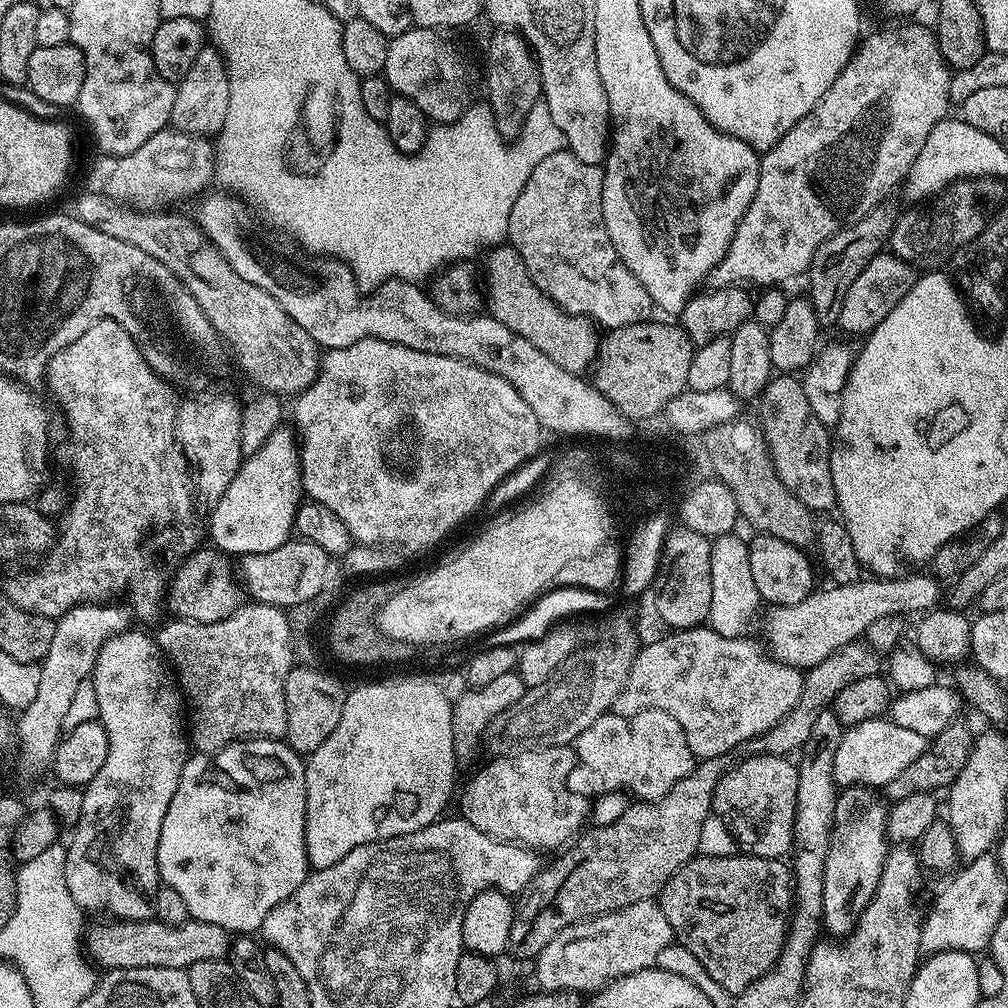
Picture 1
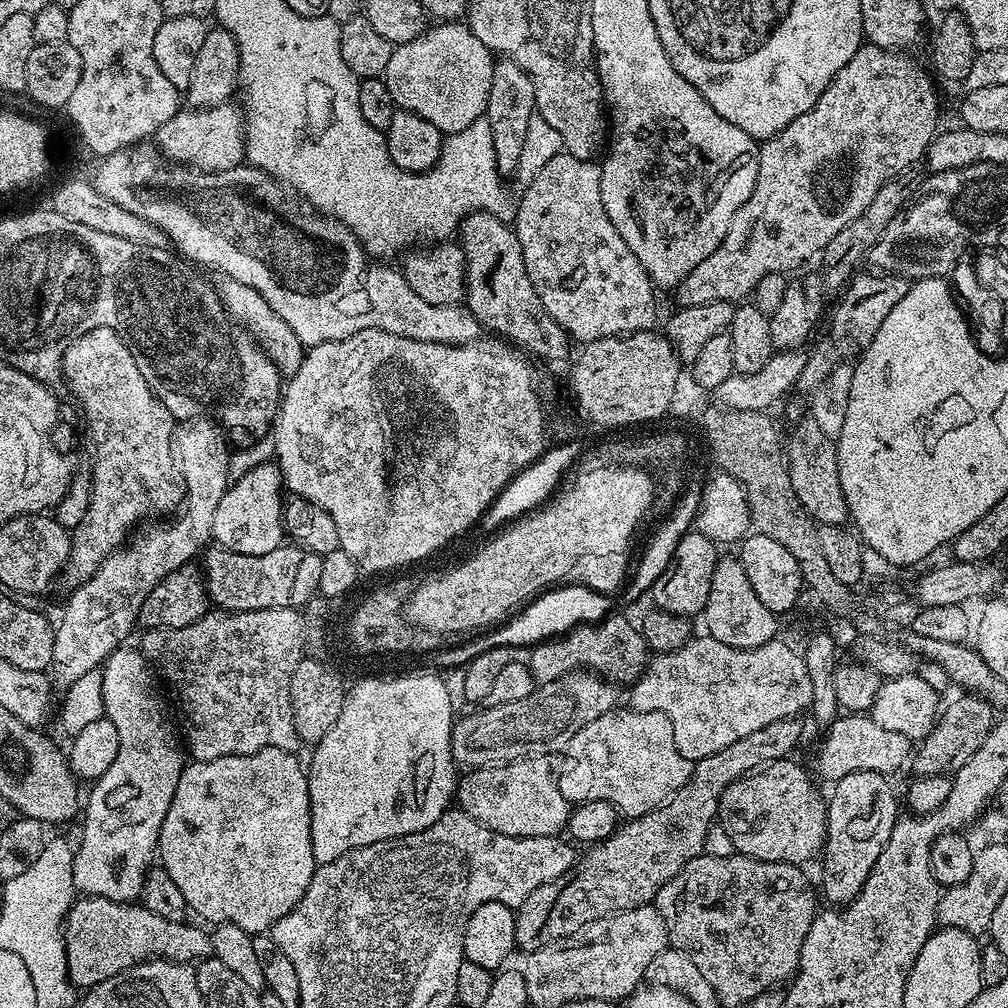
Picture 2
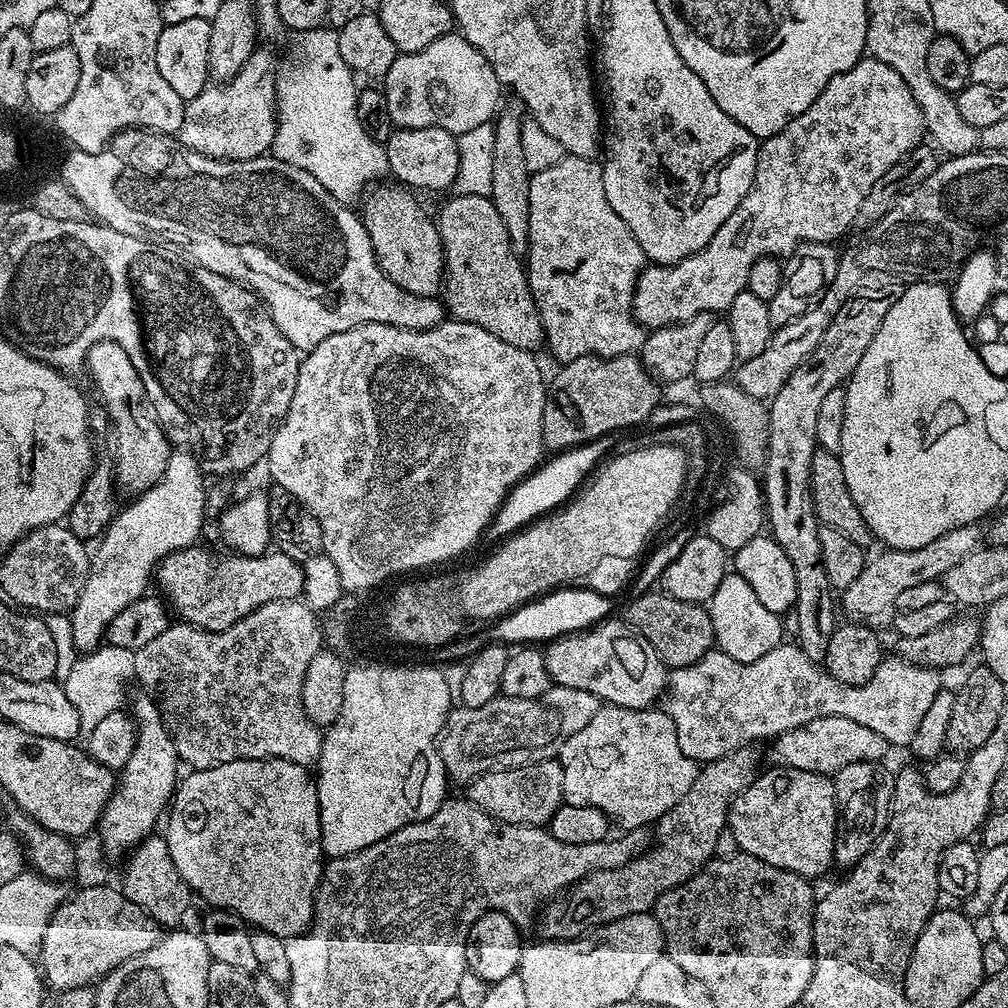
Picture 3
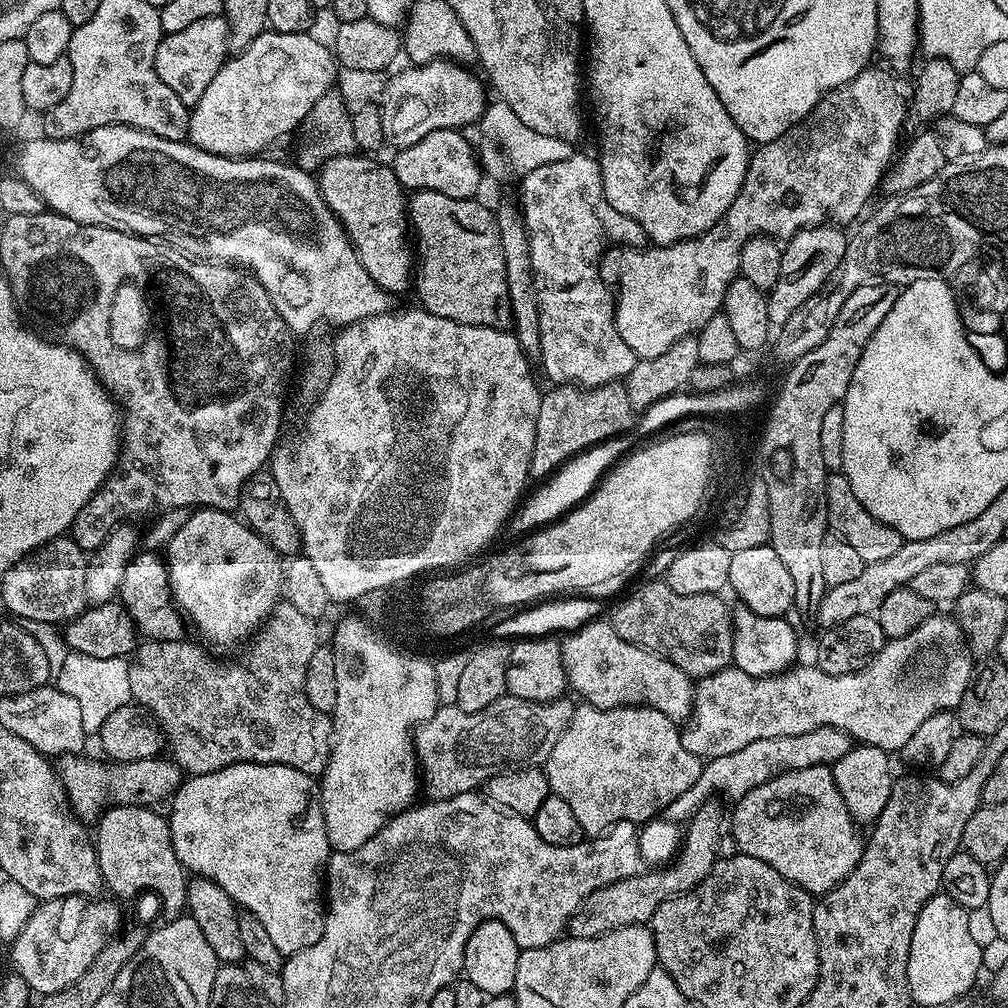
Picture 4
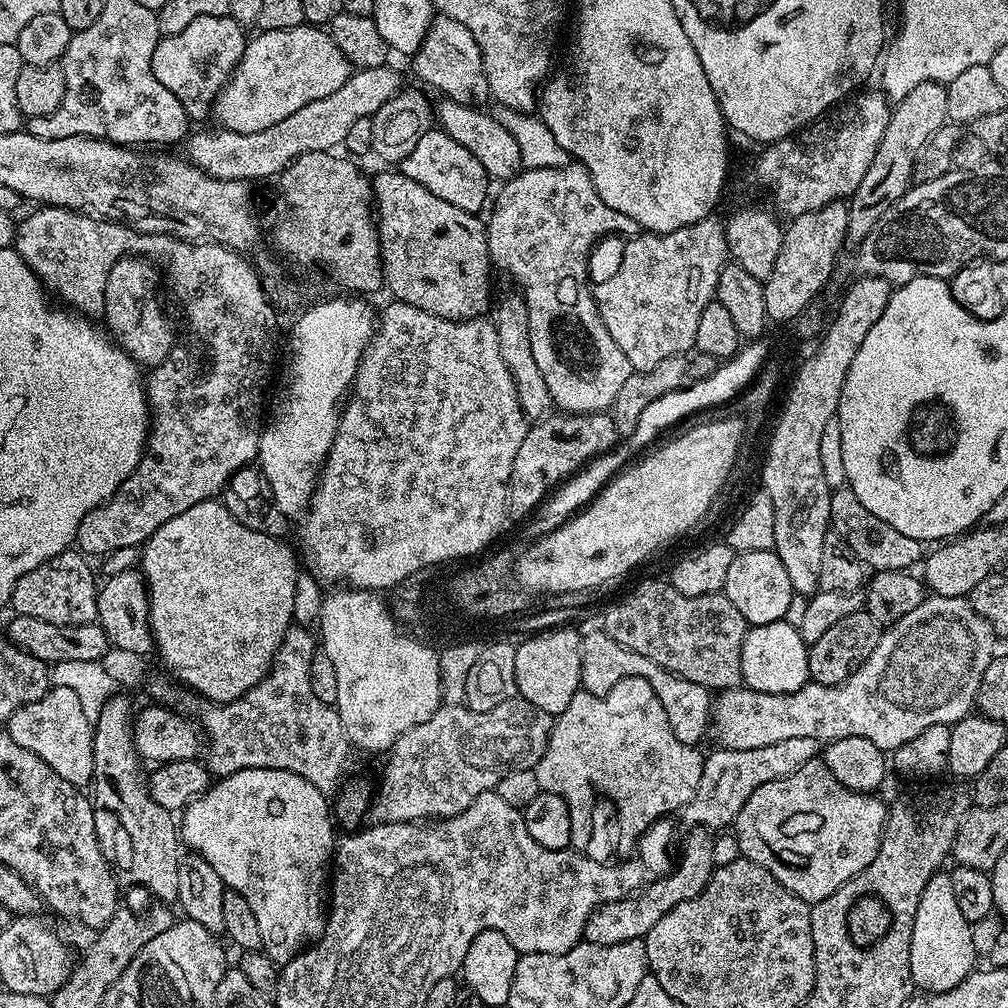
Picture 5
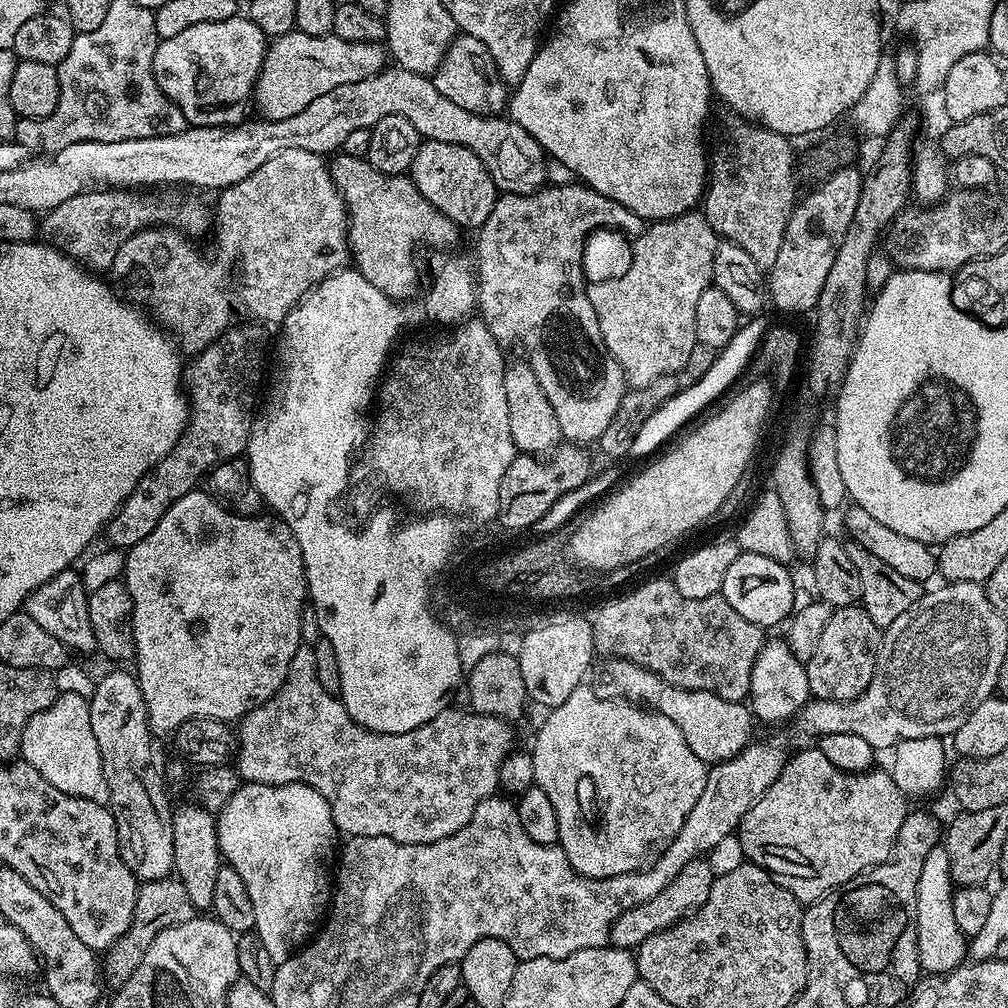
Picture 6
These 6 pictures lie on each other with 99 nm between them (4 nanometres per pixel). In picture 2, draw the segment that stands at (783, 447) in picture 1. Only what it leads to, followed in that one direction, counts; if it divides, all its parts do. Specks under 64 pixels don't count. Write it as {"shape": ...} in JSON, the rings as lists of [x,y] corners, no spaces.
{"shape":[[[804,418],[804,421],[793,430],[792,437],[789,440],[787,437],[786,463],[794,494],[817,525],[849,523],[846,494],[842,494],[838,478],[836,446],[833,437],[822,434],[818,422]]]}

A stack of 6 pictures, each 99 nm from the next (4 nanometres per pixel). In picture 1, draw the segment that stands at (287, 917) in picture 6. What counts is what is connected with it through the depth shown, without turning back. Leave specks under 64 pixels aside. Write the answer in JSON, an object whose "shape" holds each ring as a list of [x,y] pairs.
{"shape":[[[248,738],[234,740],[227,744],[222,750],[211,754],[189,755],[182,778],[178,782],[178,790],[174,790],[174,798],[170,798],[170,810],[166,810],[166,818],[162,818],[162,834],[158,842],[158,870],[161,881],[167,887],[174,890],[174,894],[179,894],[186,901],[186,910],[189,917],[202,922],[214,922],[214,926],[222,926],[230,934],[256,934],[259,933],[262,922],[266,922],[266,914],[278,906],[302,882],[310,871],[308,855],[306,854],[306,842],[304,841],[304,831],[306,830],[306,774],[304,773],[305,761],[301,759],[292,768],[292,776],[288,776],[288,768],[268,768],[268,760],[276,760],[276,756],[264,756],[260,748],[256,752],[248,752]]]}

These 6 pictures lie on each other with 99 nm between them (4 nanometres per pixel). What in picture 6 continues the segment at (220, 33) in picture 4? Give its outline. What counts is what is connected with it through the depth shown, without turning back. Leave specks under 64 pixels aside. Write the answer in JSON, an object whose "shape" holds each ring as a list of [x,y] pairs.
{"shape":[[[244,14],[231,16],[226,22],[198,22],[198,26],[189,26],[182,30],[182,34],[157,43],[152,67],[154,78],[166,98],[170,98],[170,102],[174,102],[178,110],[182,110],[189,125],[226,128],[229,124],[243,124],[250,112],[250,101],[254,96],[256,80],[260,76],[269,43],[269,37],[258,30],[258,26],[254,26],[254,22]]]}

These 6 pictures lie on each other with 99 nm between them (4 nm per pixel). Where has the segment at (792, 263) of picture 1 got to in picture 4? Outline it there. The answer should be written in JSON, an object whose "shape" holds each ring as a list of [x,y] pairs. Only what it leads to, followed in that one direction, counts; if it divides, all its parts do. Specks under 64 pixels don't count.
{"shape":[[[869,66],[864,71],[854,77],[850,82],[846,82],[842,86],[838,86],[834,91],[828,92],[822,99],[816,103],[814,110],[799,124],[794,125],[790,130],[786,130],[786,134],[782,134],[778,138],[774,138],[769,144],[759,145],[751,153],[748,161],[748,173],[744,179],[744,185],[740,187],[738,198],[734,198],[734,202],[730,206],[727,216],[722,221],[722,228],[728,233],[725,236],[716,236],[717,234],[705,234],[697,236],[694,240],[683,240],[682,242],[674,242],[673,244],[657,244],[655,246],[640,246],[635,250],[628,250],[624,257],[620,260],[620,289],[617,287],[614,292],[616,301],[616,329],[618,334],[622,334],[622,342],[626,342],[626,346],[630,346],[630,350],[634,350],[637,358],[649,360],[650,358],[658,358],[658,354],[666,354],[666,350],[670,350],[670,346],[674,346],[674,342],[678,342],[682,338],[699,332],[702,326],[706,326],[706,322],[710,322],[710,318],[714,318],[724,307],[724,299],[726,298],[726,290],[730,286],[730,282],[734,282],[740,275],[740,255],[742,254],[742,246],[750,238],[755,236],[770,236],[773,238],[787,238],[793,236],[795,232],[800,232],[803,228],[813,228],[819,224],[827,224],[829,222],[837,226],[848,226],[848,223],[863,210],[868,204],[868,199],[875,194],[876,188],[881,187],[885,172],[888,171],[894,157],[898,152],[896,143],[900,140],[900,131],[904,128],[904,112],[906,116],[906,96],[900,93],[900,88],[877,66]]]}

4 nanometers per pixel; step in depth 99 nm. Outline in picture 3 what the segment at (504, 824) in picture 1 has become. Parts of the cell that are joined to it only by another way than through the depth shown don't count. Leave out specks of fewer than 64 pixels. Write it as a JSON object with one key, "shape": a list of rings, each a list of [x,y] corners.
{"shape":[[[555,759],[524,764],[520,768],[503,768],[501,772],[484,772],[475,777],[467,788],[468,803],[503,824],[547,825],[564,800],[562,770]]]}

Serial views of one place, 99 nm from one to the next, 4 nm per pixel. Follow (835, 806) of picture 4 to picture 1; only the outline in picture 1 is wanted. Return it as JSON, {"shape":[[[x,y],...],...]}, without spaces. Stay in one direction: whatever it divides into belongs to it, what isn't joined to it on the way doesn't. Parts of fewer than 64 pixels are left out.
{"shape":[[[748,754],[743,758],[729,767],[712,791],[712,811],[726,822],[741,853],[771,860],[787,857],[792,852],[800,769],[786,756]]]}

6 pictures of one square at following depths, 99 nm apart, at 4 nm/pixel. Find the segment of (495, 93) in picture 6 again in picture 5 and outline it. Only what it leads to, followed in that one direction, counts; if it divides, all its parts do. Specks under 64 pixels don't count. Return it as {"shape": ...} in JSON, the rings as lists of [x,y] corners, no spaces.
{"shape":[[[437,15],[433,19],[426,38],[416,51],[411,64],[418,79],[432,88],[440,88],[449,100],[456,100],[459,104],[480,106],[483,105],[484,99],[489,99],[482,50],[478,50],[474,34],[470,34],[470,30],[462,26],[462,22],[454,22],[454,18]]]}

